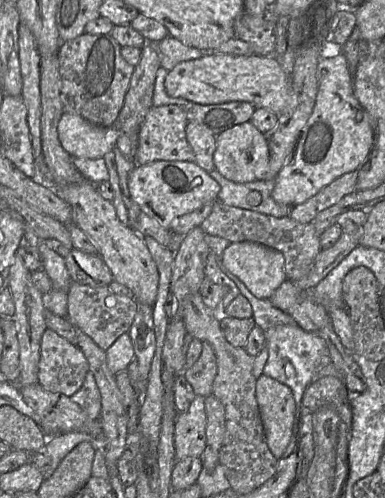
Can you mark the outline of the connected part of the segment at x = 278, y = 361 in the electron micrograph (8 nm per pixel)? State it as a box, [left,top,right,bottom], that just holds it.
[263,324,344,457]

